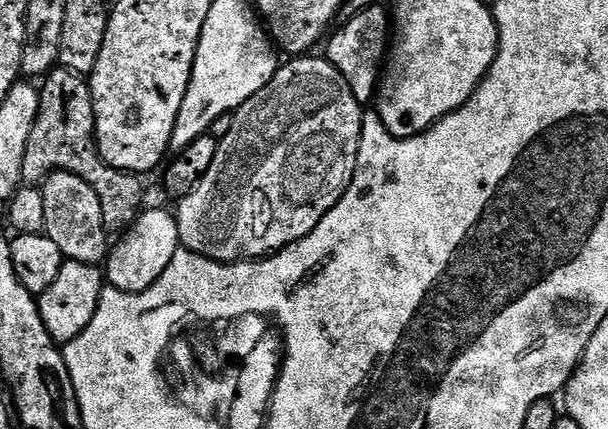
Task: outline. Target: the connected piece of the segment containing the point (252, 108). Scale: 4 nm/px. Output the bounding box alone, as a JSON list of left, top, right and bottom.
[176,57,363,263]

